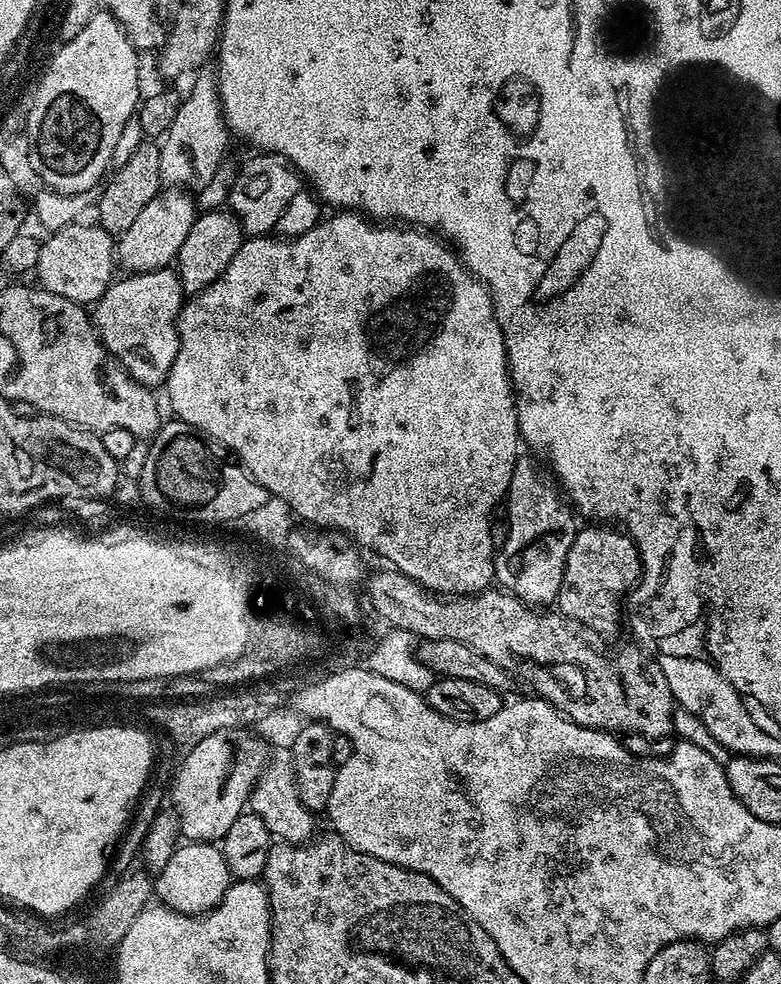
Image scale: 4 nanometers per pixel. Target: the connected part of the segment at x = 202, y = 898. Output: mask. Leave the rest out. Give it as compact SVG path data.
M184 842L176 849L176 853L166 862L166 866L158 873L154 880L154 892L163 907L173 912L184 912L187 916L198 916L217 908L224 899L224 892L230 883L228 867L224 861L223 851L212 842Z

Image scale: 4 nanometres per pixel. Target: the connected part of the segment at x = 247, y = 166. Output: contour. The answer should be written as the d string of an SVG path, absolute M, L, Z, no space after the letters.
M256 154L241 166L232 178L232 189L228 194L227 207L236 218L245 237L267 236L275 229L286 202L302 191L302 177L282 156Z

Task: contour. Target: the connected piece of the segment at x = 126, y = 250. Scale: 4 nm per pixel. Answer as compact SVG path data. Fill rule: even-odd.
M164 190L159 196L146 202L142 214L138 214L130 230L119 233L115 241L115 259L125 273L153 272L159 268L169 267L175 261L190 226L194 226L198 213L196 201L187 191Z

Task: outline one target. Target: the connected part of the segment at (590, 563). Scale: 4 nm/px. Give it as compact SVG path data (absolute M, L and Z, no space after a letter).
M588 526L592 528L581 527L576 533L574 542L570 546L570 550L566 554L566 566L564 567L564 573L562 574L562 586L560 587L560 592L556 595L554 601L555 607L558 609L561 616L566 616L570 620L575 620L577 624L583 626L585 629L591 630L593 628L596 632L612 632L615 630L619 624L622 624L622 616L620 620L620 603L625 603L626 594L631 593L632 589L636 587L639 579L640 573L642 571L640 567L640 552L636 548L636 543L634 543L628 533L621 530L616 526Z

